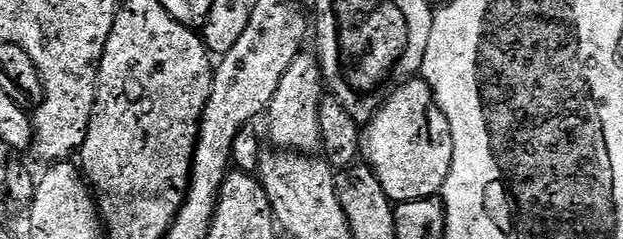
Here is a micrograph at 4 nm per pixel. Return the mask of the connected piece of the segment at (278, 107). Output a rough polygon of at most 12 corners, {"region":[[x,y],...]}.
{"region":[[301,52],[267,108],[276,147],[320,149],[323,71]]}

